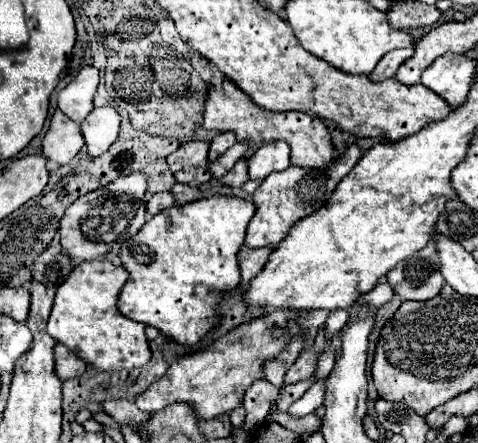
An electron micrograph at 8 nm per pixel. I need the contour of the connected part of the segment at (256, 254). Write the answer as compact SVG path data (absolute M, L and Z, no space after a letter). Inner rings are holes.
M248 246L240 248L238 262L242 270L242 286L248 286L248 282L264 268L270 252L272 248L248 248Z

